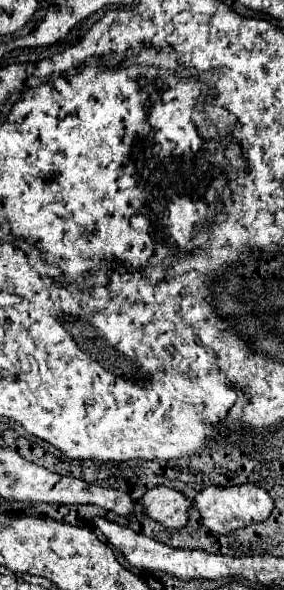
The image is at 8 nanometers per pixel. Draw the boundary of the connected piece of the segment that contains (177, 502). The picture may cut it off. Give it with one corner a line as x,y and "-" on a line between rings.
154,487
146,491
142,505
148,517
168,529
182,529
188,521
188,509
192,507
182,493
168,487

